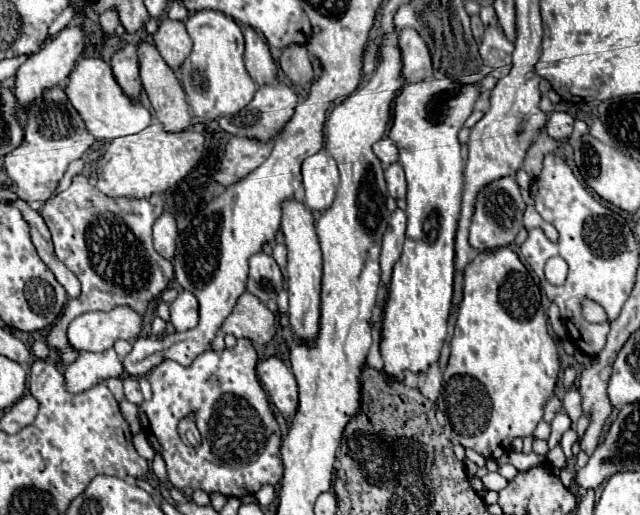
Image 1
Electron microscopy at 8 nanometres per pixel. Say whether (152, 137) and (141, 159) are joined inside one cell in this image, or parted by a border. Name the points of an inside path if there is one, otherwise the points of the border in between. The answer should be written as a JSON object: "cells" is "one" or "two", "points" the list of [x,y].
{"cells":"one","points":[[139,144]]}

